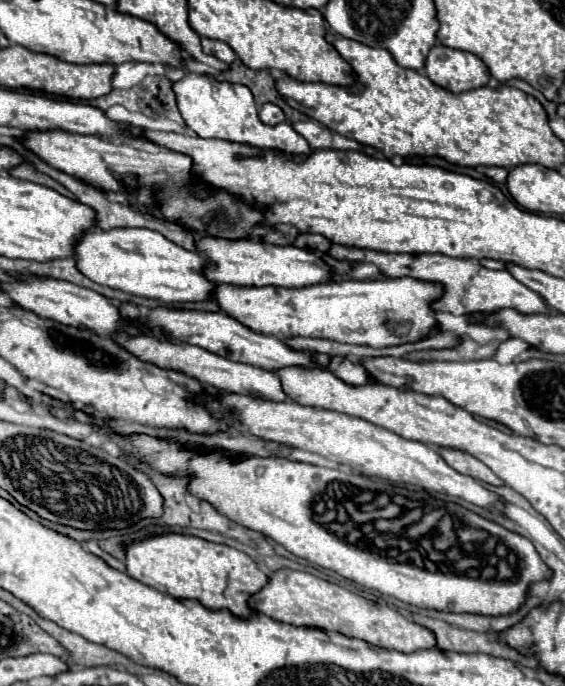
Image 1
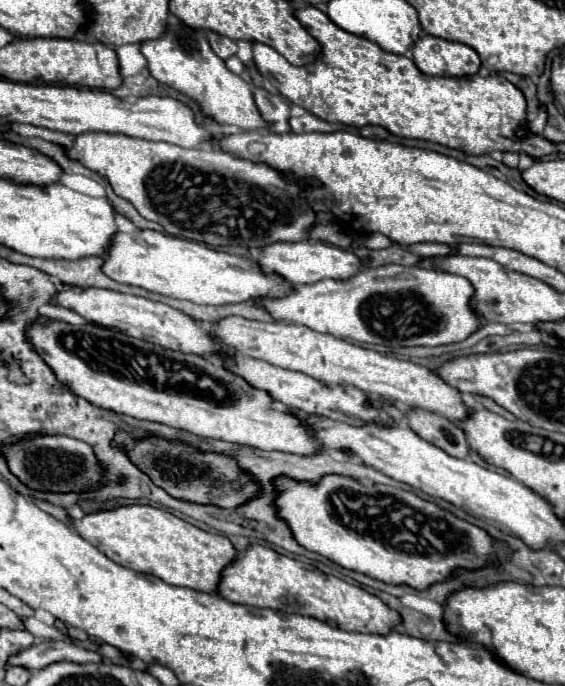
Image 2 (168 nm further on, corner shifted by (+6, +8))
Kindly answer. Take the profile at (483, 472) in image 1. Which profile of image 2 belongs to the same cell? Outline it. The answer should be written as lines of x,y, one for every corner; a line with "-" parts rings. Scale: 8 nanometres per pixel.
408,410
408,422
410,428
424,440
428,440
430,444
442,448
444,452
448,452
454,458
468,458
468,444
466,444
466,436
460,428
456,428
456,424
440,414
428,412
428,410

